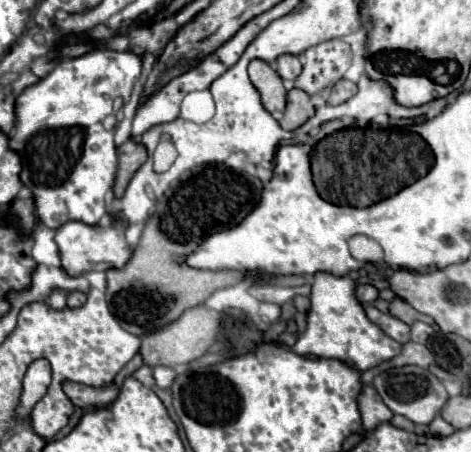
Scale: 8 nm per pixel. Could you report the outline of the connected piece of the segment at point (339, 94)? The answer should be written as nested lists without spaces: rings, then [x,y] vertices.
[[[339,80],[339,82],[335,82],[335,84],[331,86],[331,92],[329,92],[329,96],[327,96],[327,102],[333,104],[333,106],[337,106],[337,104],[341,104],[341,102],[347,102],[355,92],[357,92],[357,86],[355,86],[353,82],[349,82],[349,80]]]

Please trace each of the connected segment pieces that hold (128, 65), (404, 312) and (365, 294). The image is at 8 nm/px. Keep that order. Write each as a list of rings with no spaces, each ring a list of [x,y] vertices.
[[[91,50],[77,58],[59,60],[57,66],[47,74],[47,78],[29,86],[17,98],[17,124],[11,134],[11,148],[19,152],[23,160],[21,182],[27,186],[35,198],[35,208],[39,222],[47,228],[61,228],[69,220],[79,220],[85,224],[99,224],[107,214],[105,196],[115,180],[117,148],[113,142],[113,132],[103,128],[103,118],[113,114],[113,98],[123,96],[127,102],[135,82],[141,76],[143,58],[133,50]]]
[[[395,298],[391,304],[389,304],[389,312],[395,316],[395,318],[401,318],[407,326],[413,326],[413,322],[417,322],[417,320],[421,320],[421,322],[425,322],[425,324],[435,324],[433,322],[433,318],[429,318],[429,316],[425,316],[425,314],[421,314],[421,312],[417,312],[417,310],[413,310],[405,300],[401,300],[401,298]]]
[[[359,284],[357,288],[355,288],[355,296],[357,296],[357,300],[359,302],[373,302],[375,298],[377,298],[377,288],[373,288],[373,286],[365,286],[365,284]]]

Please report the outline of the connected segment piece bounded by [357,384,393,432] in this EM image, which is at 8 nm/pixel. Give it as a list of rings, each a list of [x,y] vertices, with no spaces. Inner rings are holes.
[[[369,384],[363,386],[361,394],[357,396],[357,404],[359,404],[361,420],[363,420],[363,432],[375,430],[381,422],[389,422],[393,416],[393,412],[381,402],[377,390]]]

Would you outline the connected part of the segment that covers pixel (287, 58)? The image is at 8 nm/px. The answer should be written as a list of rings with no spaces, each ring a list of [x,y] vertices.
[[[281,54],[277,58],[277,72],[283,80],[295,80],[301,74],[301,58],[293,54]]]

